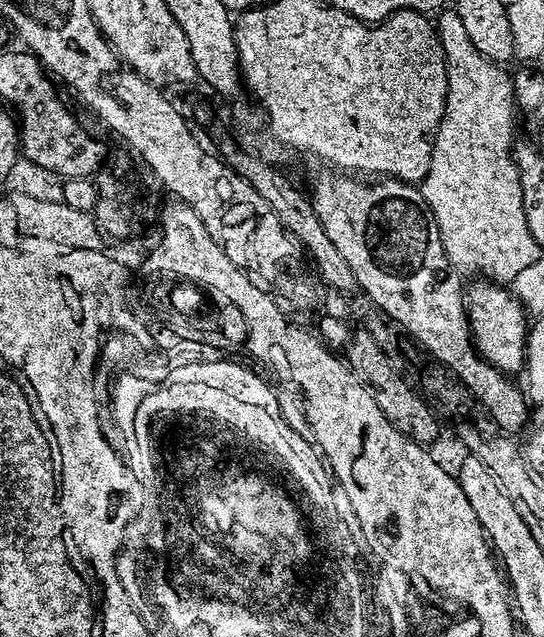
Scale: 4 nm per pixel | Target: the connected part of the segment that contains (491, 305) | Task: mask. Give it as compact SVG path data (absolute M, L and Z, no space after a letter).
M493 280L477 282L468 287L465 304L469 311L469 326L480 353L504 372L512 372L527 362L527 310L512 289Z

